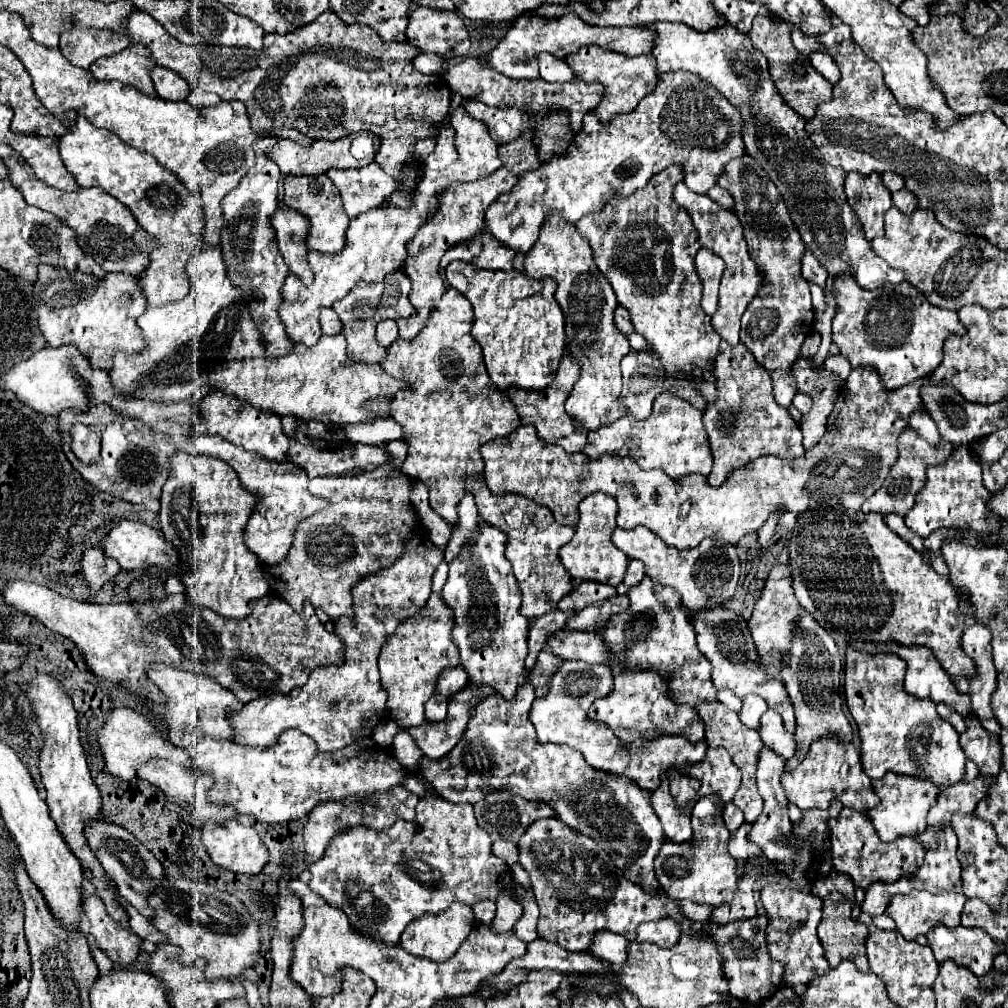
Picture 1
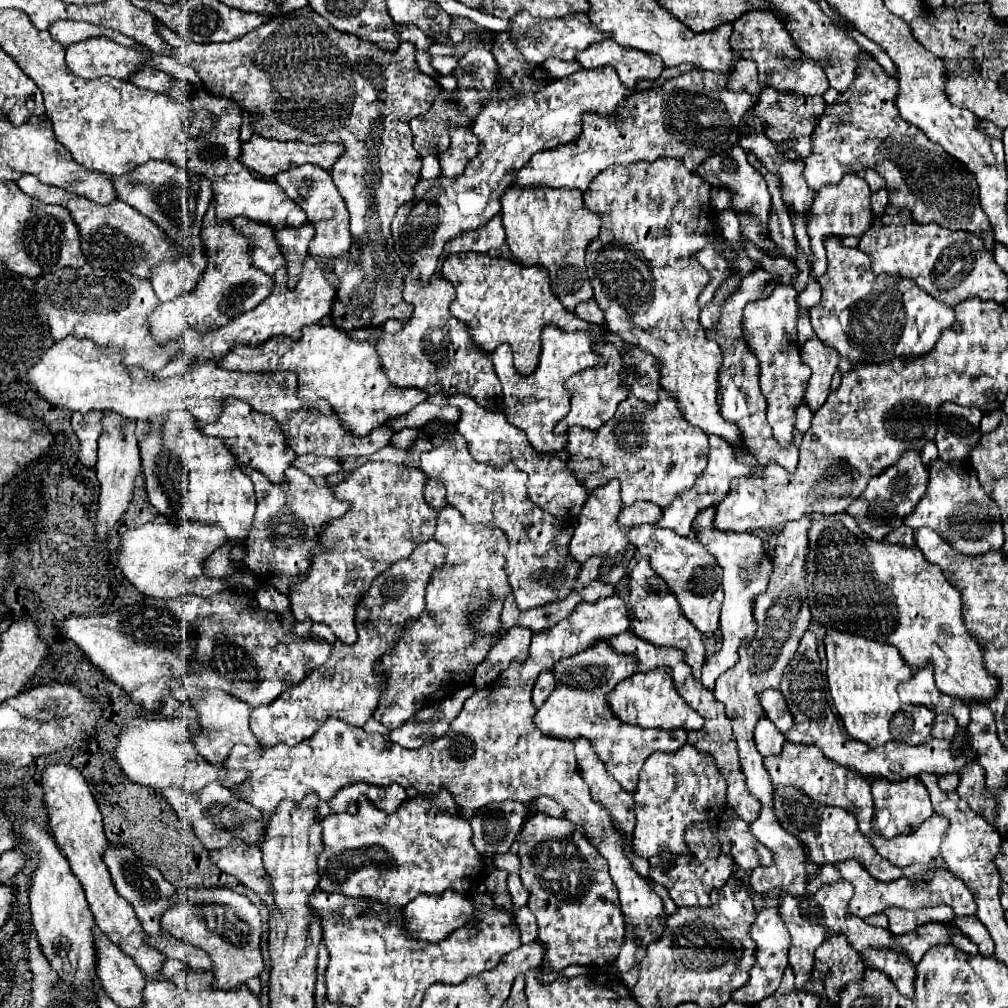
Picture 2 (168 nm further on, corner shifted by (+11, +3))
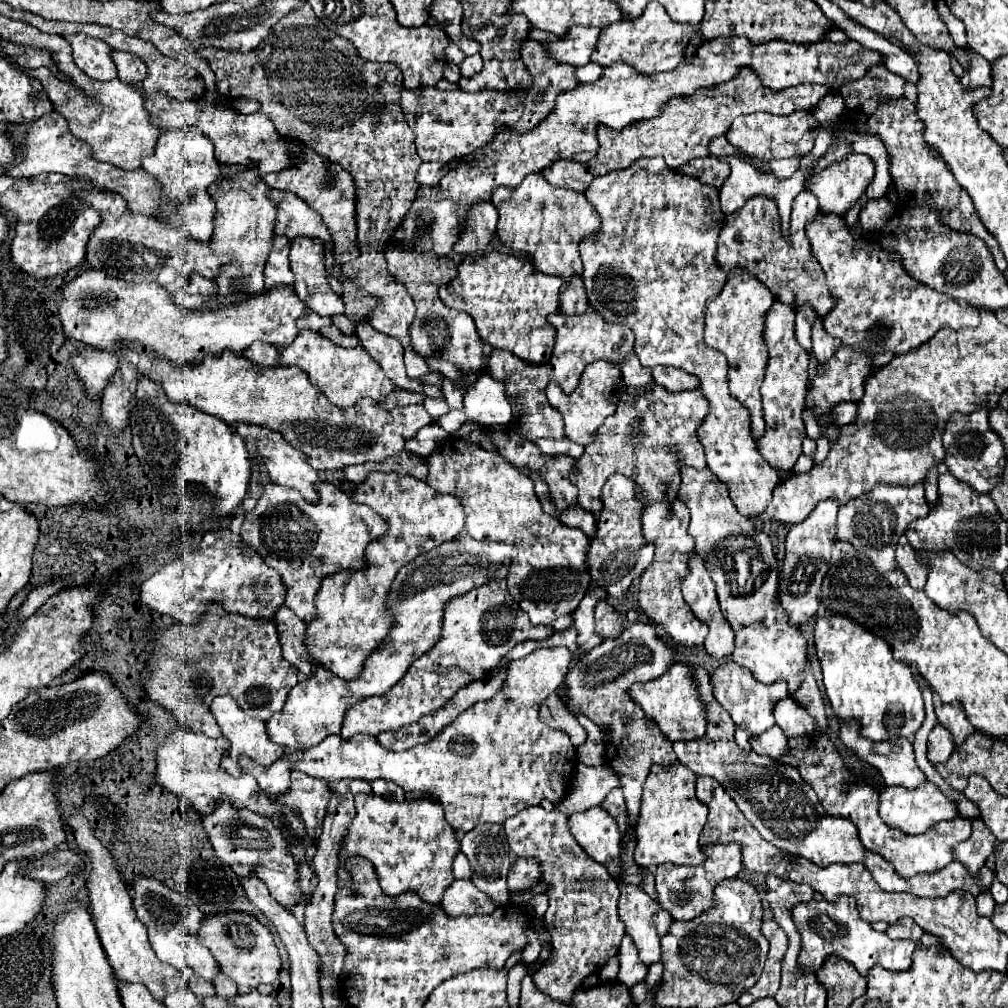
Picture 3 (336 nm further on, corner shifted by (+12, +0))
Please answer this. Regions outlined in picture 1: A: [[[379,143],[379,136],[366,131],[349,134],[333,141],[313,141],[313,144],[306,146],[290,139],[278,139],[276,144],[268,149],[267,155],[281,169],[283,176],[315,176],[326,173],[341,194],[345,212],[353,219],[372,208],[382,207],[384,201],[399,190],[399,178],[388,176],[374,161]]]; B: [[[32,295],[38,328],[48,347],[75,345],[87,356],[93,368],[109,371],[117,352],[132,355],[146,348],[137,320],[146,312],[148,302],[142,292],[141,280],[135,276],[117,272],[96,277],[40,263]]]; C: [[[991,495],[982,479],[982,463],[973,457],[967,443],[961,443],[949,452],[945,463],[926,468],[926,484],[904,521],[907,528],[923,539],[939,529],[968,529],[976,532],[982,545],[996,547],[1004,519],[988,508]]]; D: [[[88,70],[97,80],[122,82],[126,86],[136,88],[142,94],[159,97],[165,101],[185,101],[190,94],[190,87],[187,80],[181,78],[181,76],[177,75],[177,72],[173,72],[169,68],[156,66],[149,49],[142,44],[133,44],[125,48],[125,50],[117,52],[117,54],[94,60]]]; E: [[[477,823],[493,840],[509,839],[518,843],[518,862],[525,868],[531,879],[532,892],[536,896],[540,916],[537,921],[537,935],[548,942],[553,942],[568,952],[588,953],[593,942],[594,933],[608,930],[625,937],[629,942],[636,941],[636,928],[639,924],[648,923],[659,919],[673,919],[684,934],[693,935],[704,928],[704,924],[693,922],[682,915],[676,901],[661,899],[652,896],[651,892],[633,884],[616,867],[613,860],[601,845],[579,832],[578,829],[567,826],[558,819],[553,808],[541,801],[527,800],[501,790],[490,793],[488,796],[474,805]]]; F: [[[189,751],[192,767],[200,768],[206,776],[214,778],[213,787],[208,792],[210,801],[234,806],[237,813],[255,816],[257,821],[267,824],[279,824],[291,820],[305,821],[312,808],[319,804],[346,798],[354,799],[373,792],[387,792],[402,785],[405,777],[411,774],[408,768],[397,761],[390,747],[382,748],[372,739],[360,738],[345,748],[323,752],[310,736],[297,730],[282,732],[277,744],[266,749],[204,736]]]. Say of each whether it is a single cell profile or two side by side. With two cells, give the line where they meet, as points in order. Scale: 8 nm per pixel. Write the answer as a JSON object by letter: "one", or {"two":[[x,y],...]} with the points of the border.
{"A":{"two":[[373,161],[362,167],[348,169],[331,168],[326,173]]},"B":"one","C":"one","D":{"two":[[156,66],[150,71],[150,78],[156,96]]},"E":{"two":[[556,816],[537,819],[516,841]]},"F":"one"}

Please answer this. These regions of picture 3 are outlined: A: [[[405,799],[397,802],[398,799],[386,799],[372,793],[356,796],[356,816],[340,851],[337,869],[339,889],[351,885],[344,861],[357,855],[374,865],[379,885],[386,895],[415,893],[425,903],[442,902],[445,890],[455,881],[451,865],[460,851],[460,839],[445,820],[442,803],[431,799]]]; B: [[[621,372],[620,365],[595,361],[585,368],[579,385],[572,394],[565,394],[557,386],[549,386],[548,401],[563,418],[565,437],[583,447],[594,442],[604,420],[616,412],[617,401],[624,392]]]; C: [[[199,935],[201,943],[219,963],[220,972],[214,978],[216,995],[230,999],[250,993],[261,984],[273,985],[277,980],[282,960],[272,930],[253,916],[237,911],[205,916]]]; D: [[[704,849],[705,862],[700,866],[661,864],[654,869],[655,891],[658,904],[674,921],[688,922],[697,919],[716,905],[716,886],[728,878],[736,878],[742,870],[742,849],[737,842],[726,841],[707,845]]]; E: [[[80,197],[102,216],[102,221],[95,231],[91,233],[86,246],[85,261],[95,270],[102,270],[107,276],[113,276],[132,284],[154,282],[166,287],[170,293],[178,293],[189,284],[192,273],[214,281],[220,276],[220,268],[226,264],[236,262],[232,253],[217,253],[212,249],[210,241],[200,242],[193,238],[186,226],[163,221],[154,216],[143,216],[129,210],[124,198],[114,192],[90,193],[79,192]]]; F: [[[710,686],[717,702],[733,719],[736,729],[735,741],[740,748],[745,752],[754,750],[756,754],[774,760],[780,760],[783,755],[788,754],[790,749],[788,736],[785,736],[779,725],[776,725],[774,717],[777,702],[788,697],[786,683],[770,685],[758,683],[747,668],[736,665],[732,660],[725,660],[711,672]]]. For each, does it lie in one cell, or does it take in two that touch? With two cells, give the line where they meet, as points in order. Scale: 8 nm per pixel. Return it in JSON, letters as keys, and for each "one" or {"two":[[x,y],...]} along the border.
{"A":"one","B":"one","C":{"two":[[220,972],[222,971],[233,982],[238,994]]},"D":"one","E":"one","F":{"two":[[775,725],[754,734],[749,739],[749,745],[752,749]]}}

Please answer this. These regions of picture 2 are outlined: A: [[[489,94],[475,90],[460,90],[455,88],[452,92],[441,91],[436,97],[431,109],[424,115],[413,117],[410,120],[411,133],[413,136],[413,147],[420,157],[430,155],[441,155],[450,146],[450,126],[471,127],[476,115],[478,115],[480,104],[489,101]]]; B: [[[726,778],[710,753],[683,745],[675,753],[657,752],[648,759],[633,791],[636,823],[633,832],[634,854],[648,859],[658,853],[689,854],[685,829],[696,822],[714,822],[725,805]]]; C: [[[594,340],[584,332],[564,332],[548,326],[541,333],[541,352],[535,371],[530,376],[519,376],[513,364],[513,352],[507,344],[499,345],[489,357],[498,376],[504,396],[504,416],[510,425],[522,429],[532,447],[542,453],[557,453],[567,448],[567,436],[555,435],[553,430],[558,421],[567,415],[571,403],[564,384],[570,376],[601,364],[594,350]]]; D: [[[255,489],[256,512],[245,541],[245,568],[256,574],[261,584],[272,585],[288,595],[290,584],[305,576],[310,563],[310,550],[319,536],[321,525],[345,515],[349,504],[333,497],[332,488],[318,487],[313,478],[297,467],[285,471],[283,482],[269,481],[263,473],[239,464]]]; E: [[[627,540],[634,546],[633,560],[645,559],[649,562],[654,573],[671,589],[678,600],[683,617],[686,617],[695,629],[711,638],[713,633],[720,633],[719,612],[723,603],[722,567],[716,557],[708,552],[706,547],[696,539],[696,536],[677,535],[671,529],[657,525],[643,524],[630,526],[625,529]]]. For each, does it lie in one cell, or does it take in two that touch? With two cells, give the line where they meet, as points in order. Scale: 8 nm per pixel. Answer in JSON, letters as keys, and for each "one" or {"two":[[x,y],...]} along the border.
{"A":"one","B":"one","C":"one","D":"one","E":"one"}

